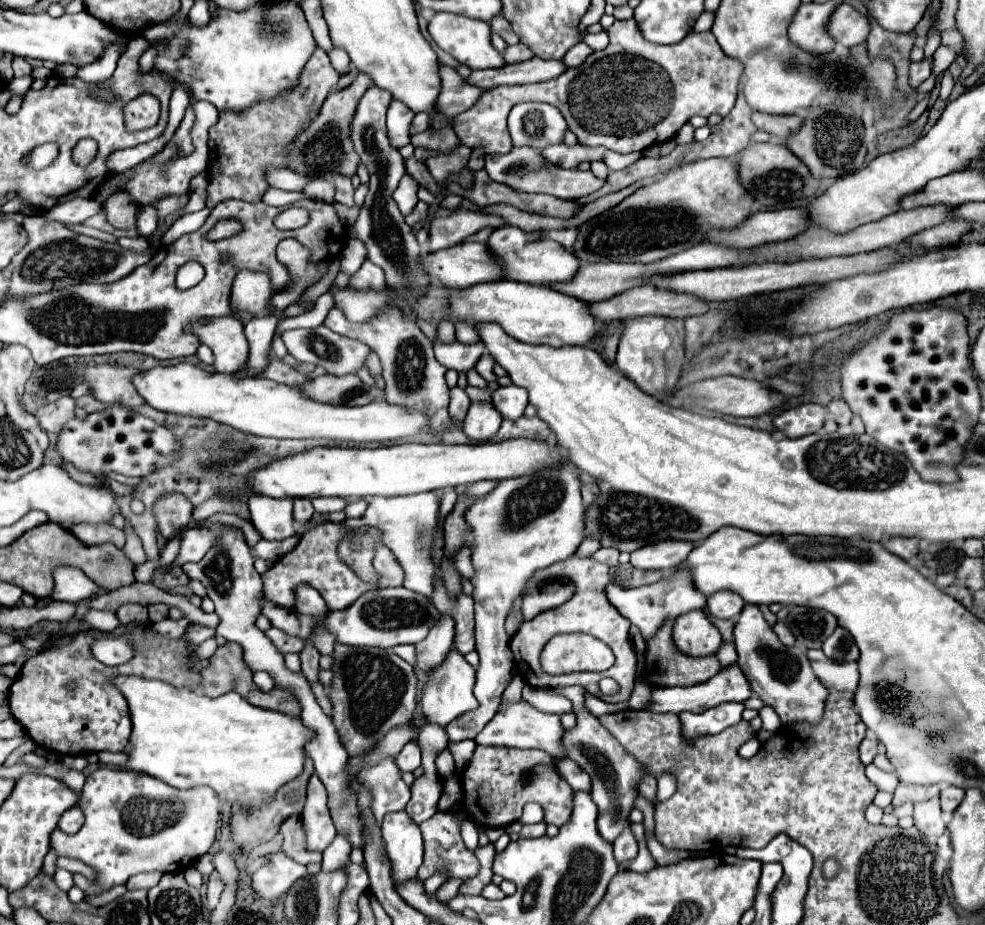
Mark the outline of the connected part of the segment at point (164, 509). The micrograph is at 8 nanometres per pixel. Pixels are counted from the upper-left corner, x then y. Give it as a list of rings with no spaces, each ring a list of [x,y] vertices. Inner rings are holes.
[[[169,494],[155,504],[155,516],[157,516],[157,528],[165,538],[171,538],[177,528],[191,522],[193,508],[189,500],[181,494]]]

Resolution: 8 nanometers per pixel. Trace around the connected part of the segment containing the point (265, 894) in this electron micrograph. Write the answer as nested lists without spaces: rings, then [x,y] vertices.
[[[273,854],[271,862],[261,866],[255,874],[253,874],[253,890],[257,896],[275,902],[281,898],[281,894],[285,894],[291,884],[295,880],[299,880],[301,876],[305,876],[305,866],[293,862],[291,858],[283,856],[283,854]]]

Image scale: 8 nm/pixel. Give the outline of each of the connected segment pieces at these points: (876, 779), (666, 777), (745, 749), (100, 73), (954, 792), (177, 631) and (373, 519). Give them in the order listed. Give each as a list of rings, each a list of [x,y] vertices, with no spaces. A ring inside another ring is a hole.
[[[869,764],[869,766],[865,768],[865,772],[867,772],[867,778],[869,778],[879,790],[883,790],[883,792],[893,792],[893,790],[897,788],[897,776],[895,776],[895,774],[883,772],[883,770],[879,770],[875,764]]]
[[[665,772],[665,774],[657,776],[657,800],[659,802],[663,802],[669,796],[673,796],[675,794],[675,788],[677,788],[677,784],[675,784],[675,776],[673,774]]]
[[[753,736],[753,738],[749,738],[747,742],[741,744],[741,748],[739,748],[739,756],[741,756],[741,758],[753,758],[753,756],[759,752],[759,748],[761,748],[761,742]]]
[[[111,44],[97,62],[83,66],[83,68],[77,72],[77,78],[85,80],[85,82],[89,82],[89,84],[97,84],[97,82],[107,80],[107,78],[113,74],[115,66],[117,66],[119,54],[121,54],[121,46]]]
[[[949,786],[949,788],[943,788],[939,798],[941,798],[941,810],[945,816],[951,816],[955,812],[955,808],[961,804],[965,796],[965,790],[963,788],[955,788],[955,786]]]
[[[166,618],[160,622],[153,623],[153,627],[159,634],[163,636],[169,636],[171,638],[179,638],[186,632],[187,627],[191,622],[186,618],[179,620],[173,620]]]
[[[421,492],[397,498],[371,498],[363,518],[346,519],[343,524],[349,528],[361,528],[366,525],[383,528],[383,544],[391,548],[391,552],[405,570],[403,586],[407,590],[423,594],[425,598],[433,596],[437,566],[433,562],[431,550],[437,540],[435,534],[439,532],[439,498],[435,492]]]

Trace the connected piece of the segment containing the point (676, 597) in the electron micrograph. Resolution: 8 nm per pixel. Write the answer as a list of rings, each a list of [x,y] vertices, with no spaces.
[[[685,562],[677,564],[673,570],[669,570],[659,582],[649,584],[649,586],[639,586],[639,588],[621,588],[615,584],[609,584],[607,588],[607,596],[609,600],[615,604],[615,608],[627,616],[627,620],[631,620],[631,624],[635,624],[643,638],[649,640],[661,626],[661,622],[665,618],[677,618],[689,610],[697,610],[697,608],[705,608],[705,596],[693,586],[689,568],[685,566]]]

